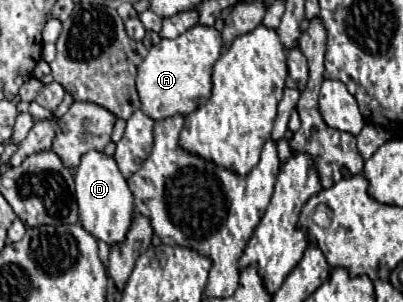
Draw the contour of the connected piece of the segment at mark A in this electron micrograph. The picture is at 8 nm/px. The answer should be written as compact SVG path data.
M195 25L175 39L161 39L157 45L153 45L149 49L149 55L137 67L137 91L141 97L141 111L147 117L151 117L153 121L171 117L175 113L187 115L187 113L195 111L199 105L203 105L211 97L213 65L221 57L221 51L223 51L221 33L215 27L207 27L207 25Z

